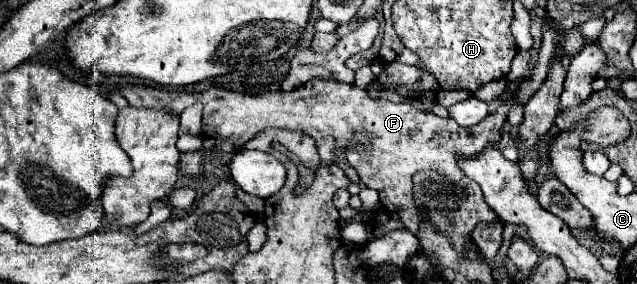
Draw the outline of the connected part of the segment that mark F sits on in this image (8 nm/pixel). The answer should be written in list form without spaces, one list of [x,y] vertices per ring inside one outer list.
[[[543,27],[543,45],[539,49],[539,57],[531,69],[531,75],[519,83],[519,89],[515,93],[509,93],[501,105],[489,113],[481,123],[473,127],[461,127],[449,117],[437,117],[429,111],[421,111],[407,103],[391,103],[384,99],[373,99],[365,89],[359,89],[355,85],[339,83],[335,79],[311,79],[303,87],[283,93],[263,93],[263,95],[243,95],[225,91],[219,87],[213,87],[203,93],[185,93],[185,91],[163,91],[159,87],[147,87],[139,83],[121,83],[121,95],[129,101],[133,107],[153,107],[161,109],[167,107],[169,113],[181,115],[185,107],[191,107],[195,101],[203,105],[203,133],[215,139],[215,147],[225,153],[239,151],[251,137],[255,137],[259,131],[269,127],[279,129],[291,129],[291,131],[303,131],[311,135],[317,143],[319,155],[323,165],[333,163],[333,149],[343,147],[347,151],[347,161],[359,171],[361,181],[379,191],[381,203],[387,211],[393,211],[401,217],[403,225],[411,229],[417,235],[421,211],[413,203],[413,183],[411,177],[417,171],[431,169],[437,171],[437,175],[449,179],[457,187],[467,187],[469,197],[465,201],[457,201],[453,193],[437,193],[431,195],[427,201],[429,215],[433,223],[445,231],[455,245],[457,251],[463,249],[465,241],[471,237],[471,231],[477,223],[485,221],[497,221],[497,215],[493,209],[483,201],[481,187],[469,180],[469,177],[457,167],[457,155],[477,155],[479,149],[485,149],[489,143],[499,141],[501,127],[507,119],[507,113],[513,109],[513,105],[525,105],[537,89],[543,85],[545,77],[551,71],[555,57],[569,57],[579,53],[585,47],[585,39],[581,33],[581,27],[569,29],[569,31],[557,31],[553,27]]]

